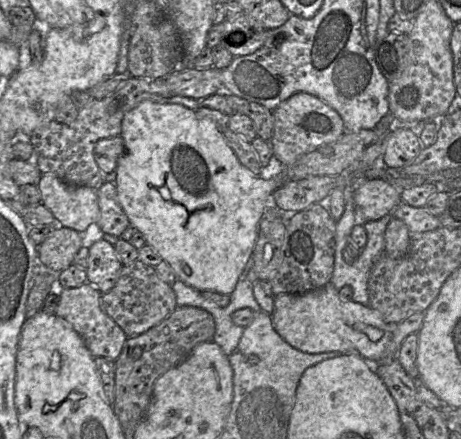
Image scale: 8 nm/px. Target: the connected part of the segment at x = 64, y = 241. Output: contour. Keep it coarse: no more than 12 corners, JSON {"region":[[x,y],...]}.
{"region":[[56,223],[37,247],[38,260],[58,274],[73,264],[81,234]]}

